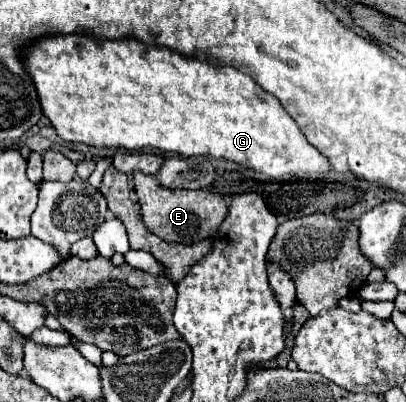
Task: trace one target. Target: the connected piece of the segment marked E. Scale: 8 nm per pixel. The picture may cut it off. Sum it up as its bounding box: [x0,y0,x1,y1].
[134,173,230,243]

